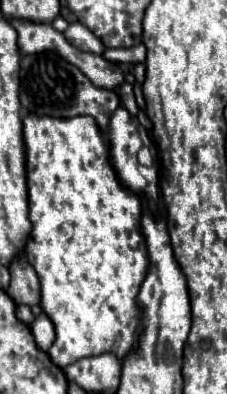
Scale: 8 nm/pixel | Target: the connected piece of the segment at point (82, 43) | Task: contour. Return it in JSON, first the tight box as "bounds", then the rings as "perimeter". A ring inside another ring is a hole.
{"bounds":[64,22,104,54],"perimeter":[[[80,22],[76,24],[70,24],[64,32],[66,40],[76,46],[78,50],[84,50],[84,52],[92,52],[92,54],[102,54],[104,52],[104,44],[86,28],[82,26]]]}

